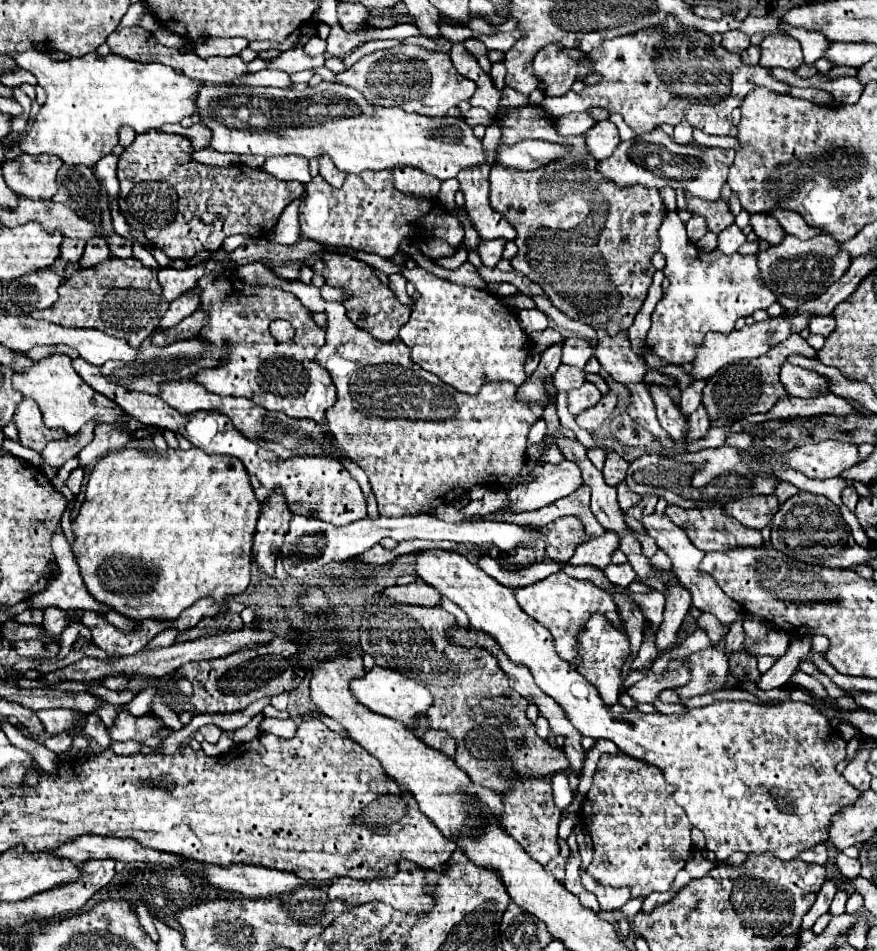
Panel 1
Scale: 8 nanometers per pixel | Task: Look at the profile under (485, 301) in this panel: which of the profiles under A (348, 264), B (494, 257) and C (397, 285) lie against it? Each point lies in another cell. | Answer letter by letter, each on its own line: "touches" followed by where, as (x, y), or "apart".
A: touches (359, 259)
B: apart
C: touches (401, 273)

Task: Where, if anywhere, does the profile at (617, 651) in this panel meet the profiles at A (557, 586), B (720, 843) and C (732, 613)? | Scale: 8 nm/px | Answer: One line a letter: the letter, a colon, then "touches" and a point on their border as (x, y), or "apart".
A: touches (585, 624)
B: touches (594, 687)
C: apart

